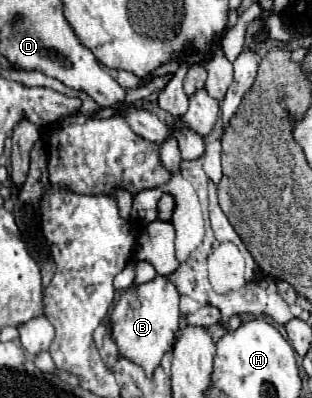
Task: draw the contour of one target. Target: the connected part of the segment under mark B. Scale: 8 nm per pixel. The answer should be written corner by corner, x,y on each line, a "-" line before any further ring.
157,275
149,283
129,287
119,297
111,313
113,339
117,343
119,355
143,367
147,377
151,377
151,373
161,365
163,355
173,347
175,331
179,329
179,319
179,293
167,277

